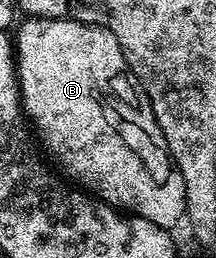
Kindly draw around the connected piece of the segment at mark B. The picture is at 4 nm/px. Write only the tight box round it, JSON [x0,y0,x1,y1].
[16,17,186,230]

